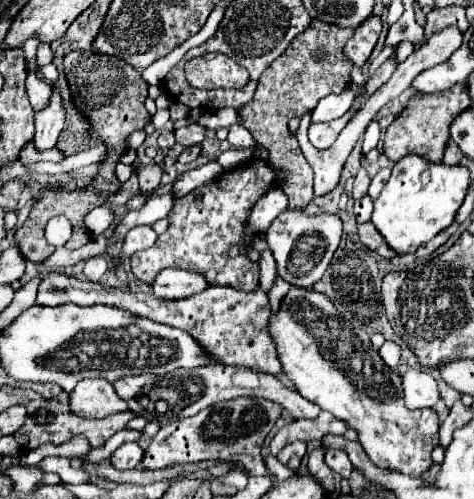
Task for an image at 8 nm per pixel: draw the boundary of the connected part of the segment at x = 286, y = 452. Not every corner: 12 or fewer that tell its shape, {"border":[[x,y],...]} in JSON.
{"border":[[303,441],[289,443],[277,459],[291,469],[299,469],[305,455]]}

